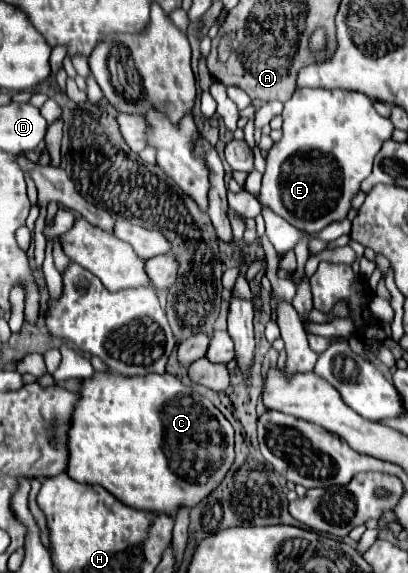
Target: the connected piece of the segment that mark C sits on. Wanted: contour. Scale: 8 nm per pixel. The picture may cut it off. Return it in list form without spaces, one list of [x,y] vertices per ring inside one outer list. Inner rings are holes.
[[[96,372],[92,378],[84,380],[84,388],[80,390],[80,402],[76,406],[76,412],[72,416],[72,432],[70,432],[70,462],[68,462],[68,476],[72,476],[78,482],[86,482],[86,484],[100,484],[104,486],[110,494],[114,494],[120,502],[124,502],[130,508],[138,508],[138,510],[148,510],[154,514],[168,514],[168,516],[176,516],[176,512],[180,508],[194,508],[198,506],[204,498],[208,498],[214,488],[218,488],[224,480],[224,476],[230,472],[232,464],[234,464],[234,428],[232,424],[226,420],[226,416],[206,398],[200,396],[198,392],[194,392],[194,388],[184,388],[186,384],[182,384],[176,376],[172,374],[152,374],[152,376],[136,376],[136,378],[128,378],[128,376],[120,376],[120,374],[100,374]]]

